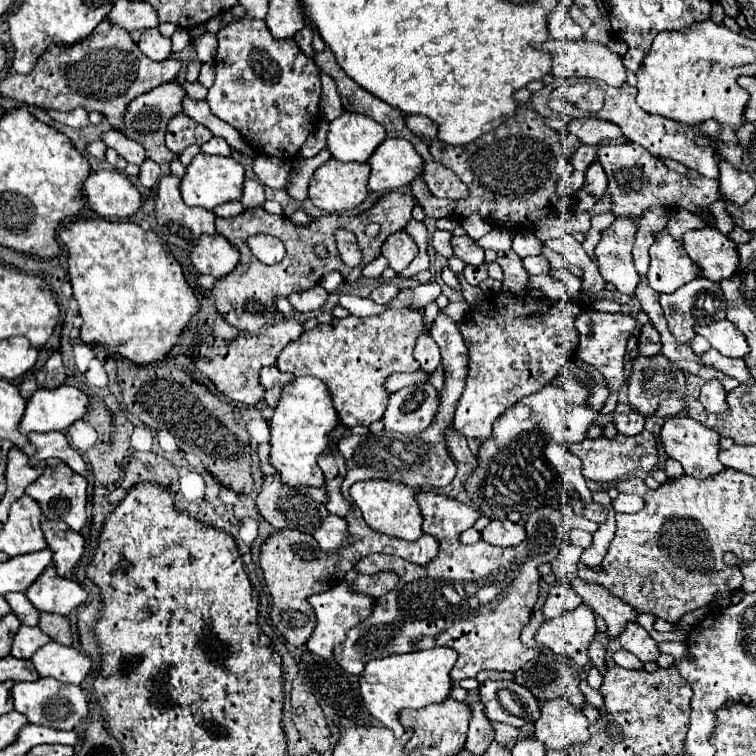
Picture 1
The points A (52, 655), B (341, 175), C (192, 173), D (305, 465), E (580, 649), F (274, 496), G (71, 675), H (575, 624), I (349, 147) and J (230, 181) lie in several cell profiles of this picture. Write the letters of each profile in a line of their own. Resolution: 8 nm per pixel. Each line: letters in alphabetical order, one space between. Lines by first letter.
A G
B
C J
D
E H
F
I

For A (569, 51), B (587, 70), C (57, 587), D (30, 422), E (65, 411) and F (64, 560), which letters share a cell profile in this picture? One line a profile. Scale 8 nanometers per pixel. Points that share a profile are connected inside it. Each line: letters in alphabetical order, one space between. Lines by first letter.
A B
C
D E
F

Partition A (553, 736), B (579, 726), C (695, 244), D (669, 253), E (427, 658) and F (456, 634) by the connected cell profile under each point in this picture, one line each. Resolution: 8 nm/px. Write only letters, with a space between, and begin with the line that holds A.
A B
C
D
E
F

